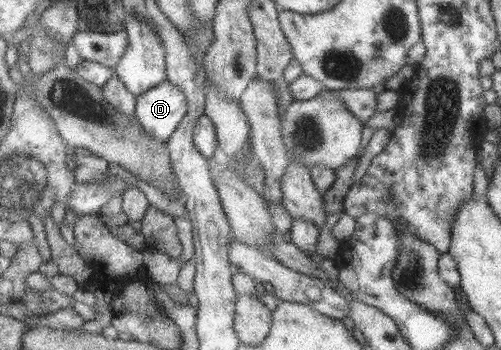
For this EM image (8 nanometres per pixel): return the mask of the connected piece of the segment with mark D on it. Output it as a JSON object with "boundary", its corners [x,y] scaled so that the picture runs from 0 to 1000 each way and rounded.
{"boundary":[[[335,226],[281,269],[273,289],[273,343],[295,386],[331,411],[375,323],[369,263]]]}

